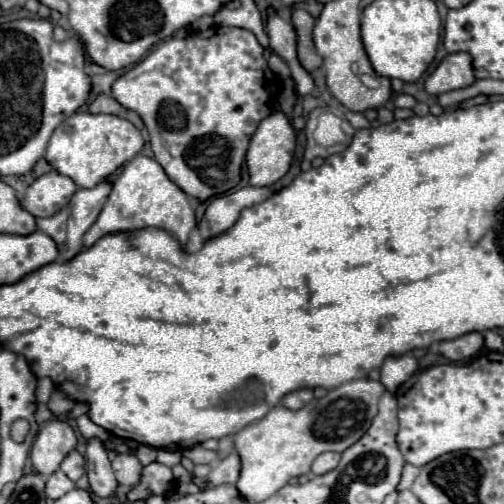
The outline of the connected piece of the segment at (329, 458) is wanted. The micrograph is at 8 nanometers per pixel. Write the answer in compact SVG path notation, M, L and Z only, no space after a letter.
M325 452L325 454L321 454L321 456L313 462L311 472L313 472L313 474L317 474L317 476L319 476L319 474L325 474L325 472L329 472L329 470L337 468L339 460L341 460L341 456L339 456L337 452Z

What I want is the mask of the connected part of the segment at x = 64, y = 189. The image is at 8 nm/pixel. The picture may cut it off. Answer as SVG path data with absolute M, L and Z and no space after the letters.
M51 170L27 188L21 202L25 202L25 210L29 210L33 216L53 216L57 210L61 210L61 206L65 206L65 202L69 202L75 190L77 186L71 178Z

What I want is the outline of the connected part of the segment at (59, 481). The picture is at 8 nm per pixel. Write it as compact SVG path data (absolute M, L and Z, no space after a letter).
M57 470L57 472L53 472L53 474L47 478L45 494L47 494L51 500L57 500L57 498L61 498L63 494L71 492L73 488L75 488L75 484L73 484L61 470Z

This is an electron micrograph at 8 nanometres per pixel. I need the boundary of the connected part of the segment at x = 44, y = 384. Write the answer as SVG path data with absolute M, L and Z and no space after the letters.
M41 378L37 384L37 402L47 402L53 390L55 390L53 382L49 378Z

